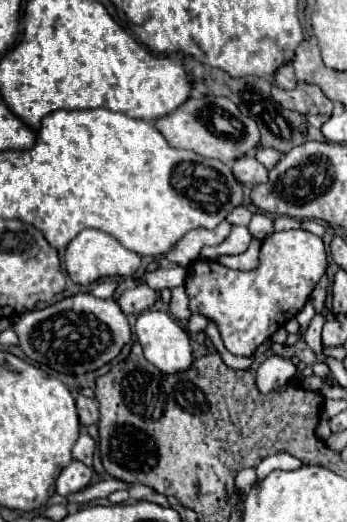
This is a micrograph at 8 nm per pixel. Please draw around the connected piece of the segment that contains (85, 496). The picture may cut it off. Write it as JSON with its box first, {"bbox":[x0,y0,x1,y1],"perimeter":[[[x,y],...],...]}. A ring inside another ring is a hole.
{"bbox":[67,478,131,504],"perimeter":[[[109,478],[109,480],[101,480],[93,486],[87,486],[85,490],[81,492],[75,492],[71,496],[67,496],[67,504],[85,504],[93,498],[107,498],[111,492],[115,490],[129,490],[131,486],[127,482],[121,482],[121,480],[115,480],[115,478]]]}

